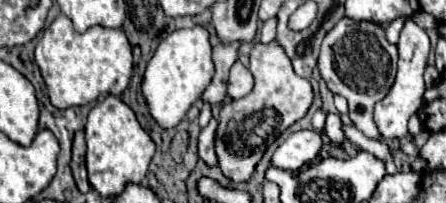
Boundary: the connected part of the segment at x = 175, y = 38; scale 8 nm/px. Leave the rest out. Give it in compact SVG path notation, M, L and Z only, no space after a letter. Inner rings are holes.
M194 25L190 29L176 29L174 33L170 33L158 45L144 73L142 93L146 97L152 117L162 127L178 125L180 119L188 113L190 105L196 103L202 91L210 85L212 75L214 75L214 63L212 63L210 33L200 25Z

